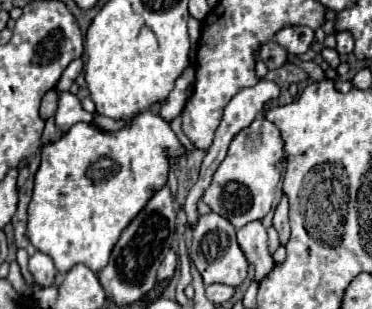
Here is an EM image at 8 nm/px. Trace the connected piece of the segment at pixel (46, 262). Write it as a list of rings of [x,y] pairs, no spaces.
[[[35,252],[31,258],[29,258],[29,272],[33,274],[35,282],[39,286],[51,286],[53,284],[53,278],[55,278],[55,266],[53,266],[53,260],[43,254],[43,252]]]

